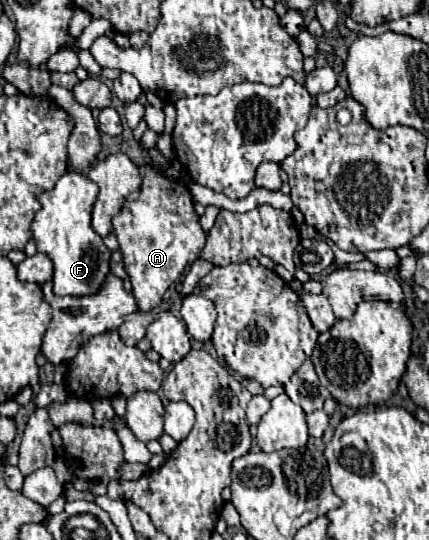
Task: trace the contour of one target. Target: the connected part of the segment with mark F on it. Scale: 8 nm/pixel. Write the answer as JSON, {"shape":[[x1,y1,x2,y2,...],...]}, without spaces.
{"shape":[[67,170,55,182,55,186,51,190,37,196,37,200,41,204,41,210,35,214,35,220,33,220,33,238,37,242,37,250,49,254,51,260,53,260,53,268,55,268,53,270,53,292,57,296,95,294,103,286,103,282,109,274,109,254,111,254,111,250,103,244,101,236,91,228,91,210,93,210,93,204,97,200,97,192,99,192,97,184,93,180,89,180,85,174]]}

